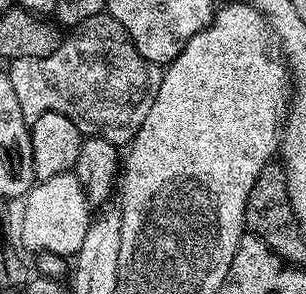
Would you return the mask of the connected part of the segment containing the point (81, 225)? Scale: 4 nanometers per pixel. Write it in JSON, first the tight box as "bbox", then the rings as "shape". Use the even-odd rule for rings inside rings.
{"bbox":[22,172,92,258],"shape":[[[73,172],[56,174],[56,178],[38,180],[24,197],[26,205],[22,208],[22,244],[31,248],[31,253],[52,251],[54,254],[74,258],[83,245],[84,234],[87,233],[92,219],[92,206],[86,201],[84,190]]]}

